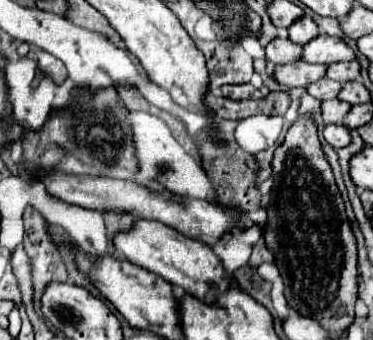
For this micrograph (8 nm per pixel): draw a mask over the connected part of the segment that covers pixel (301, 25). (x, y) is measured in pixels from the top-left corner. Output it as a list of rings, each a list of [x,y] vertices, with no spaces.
[[[302,16],[300,20],[296,20],[290,28],[288,28],[288,38],[296,44],[308,44],[310,40],[314,40],[318,34],[318,26],[310,16]]]

